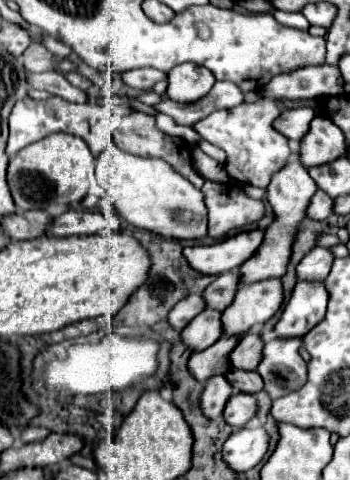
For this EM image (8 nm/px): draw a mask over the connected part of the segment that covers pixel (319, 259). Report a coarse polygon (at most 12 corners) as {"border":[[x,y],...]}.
{"border":[[312,248],[296,268],[298,280],[324,280],[334,254]]}

